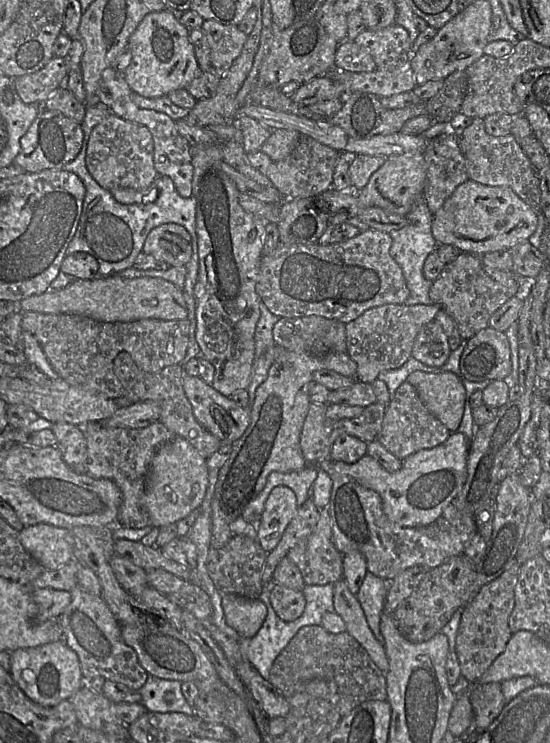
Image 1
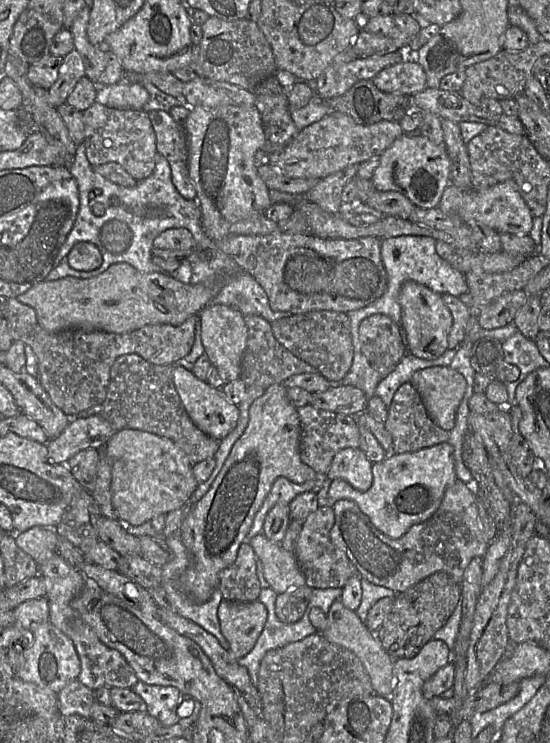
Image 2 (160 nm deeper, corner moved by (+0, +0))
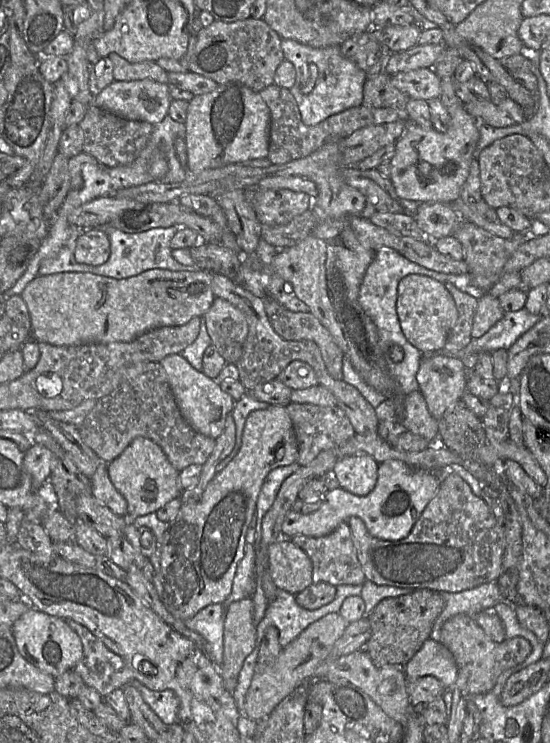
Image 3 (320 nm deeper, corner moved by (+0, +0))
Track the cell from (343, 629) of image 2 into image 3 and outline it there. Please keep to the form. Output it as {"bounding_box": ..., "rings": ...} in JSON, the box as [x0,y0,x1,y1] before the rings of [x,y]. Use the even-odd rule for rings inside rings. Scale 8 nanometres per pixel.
{"bounding_box":[243,613,412,725],"rings":[[[329,613],[310,624],[296,639],[283,647],[274,662],[269,665],[256,664],[243,715],[255,721],[265,719],[286,696],[305,682],[348,681],[365,692],[390,718],[404,725],[412,706],[401,666],[376,666],[364,649],[330,658],[334,644],[341,638],[347,625],[340,613]]]}

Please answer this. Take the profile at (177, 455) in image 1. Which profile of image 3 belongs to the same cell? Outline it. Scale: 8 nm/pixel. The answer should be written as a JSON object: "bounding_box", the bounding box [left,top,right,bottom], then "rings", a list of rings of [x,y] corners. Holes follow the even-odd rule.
{"bounding_box":[108,438,180,519],"rings":[[[135,438],[112,462],[108,463],[109,478],[127,501],[128,519],[155,513],[171,500],[180,497],[180,472],[169,462],[159,445],[148,438]]]}

